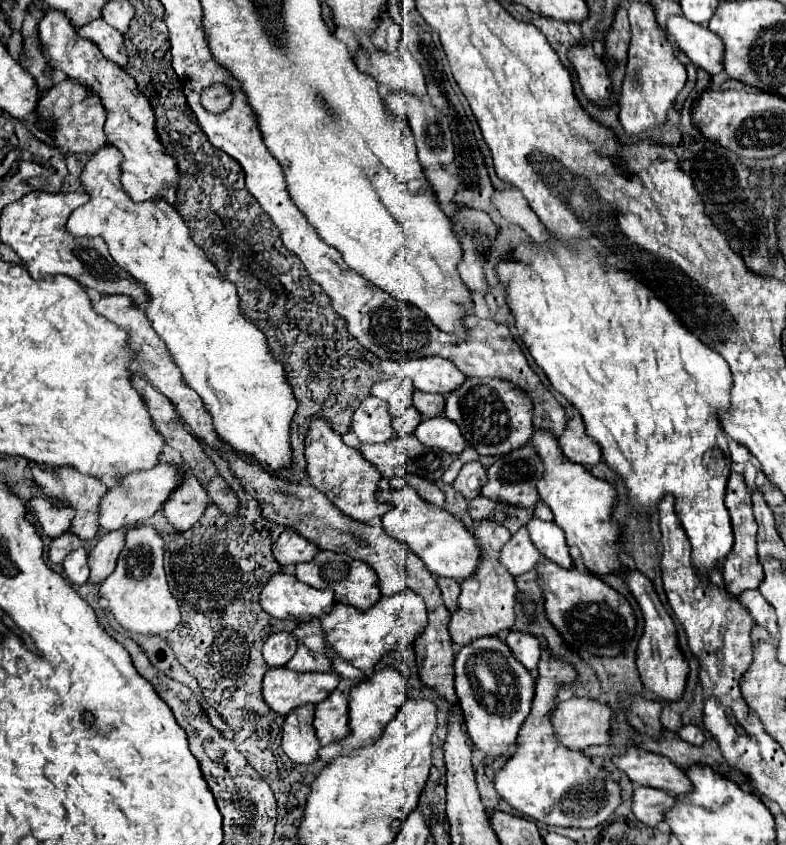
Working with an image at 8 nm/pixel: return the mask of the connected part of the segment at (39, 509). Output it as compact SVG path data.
M34 498L28 504L28 510L38 516L44 532L50 538L58 538L58 536L70 532L70 524L72 524L72 518L74 518L74 508L66 508L62 504L58 506L56 502L52 502L48 498Z

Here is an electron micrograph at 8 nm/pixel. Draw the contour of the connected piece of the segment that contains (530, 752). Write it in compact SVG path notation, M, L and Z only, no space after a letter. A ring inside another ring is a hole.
M544 654L538 664L538 672L540 678L536 680L532 712L518 732L518 740L524 744L494 776L494 788L514 810L526 818L544 822L548 826L594 828L618 808L620 786L606 770L592 764L590 758L578 750L568 750L554 740L554 728L548 714L554 708L554 696L558 688L576 678L572 664Z

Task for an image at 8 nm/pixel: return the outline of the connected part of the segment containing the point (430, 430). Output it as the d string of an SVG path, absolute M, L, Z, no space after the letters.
M446 416L422 420L416 428L416 438L428 448L440 448L444 452L450 452L452 456L458 456L466 448L466 440L460 428Z

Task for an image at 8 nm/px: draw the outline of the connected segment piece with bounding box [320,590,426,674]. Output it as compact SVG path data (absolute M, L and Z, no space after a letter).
M404 590L400 594L380 598L378 604L366 612L358 612L346 604L336 604L332 612L320 618L320 624L326 634L326 648L368 674L386 652L392 652L399 646L408 647L416 640L416 636L426 626L426 606L416 592Z

